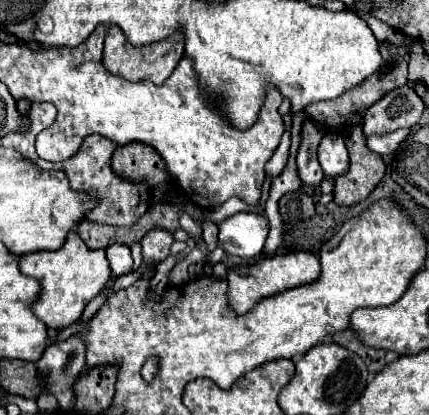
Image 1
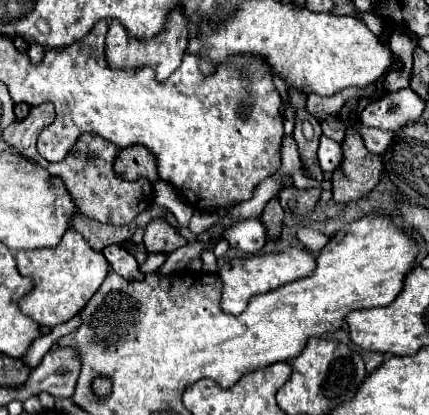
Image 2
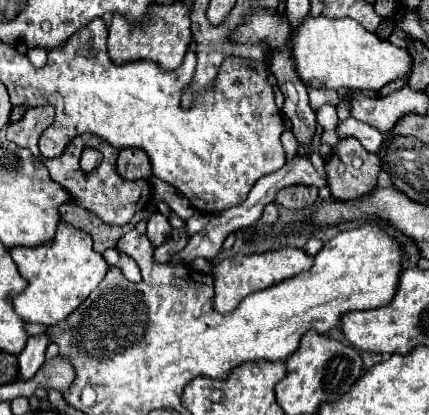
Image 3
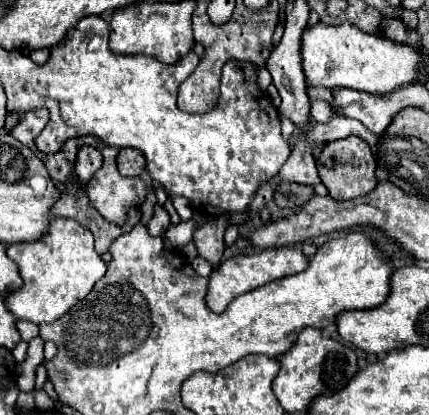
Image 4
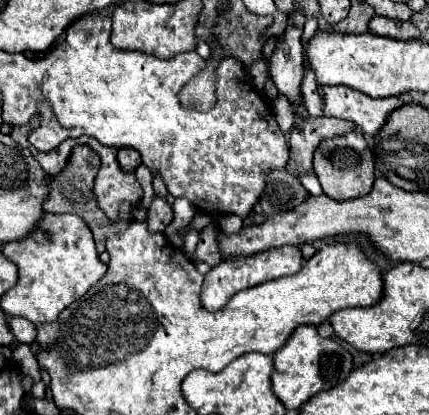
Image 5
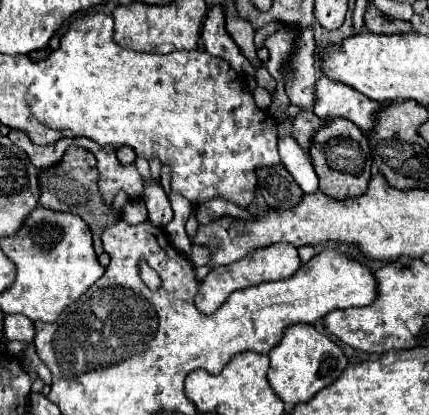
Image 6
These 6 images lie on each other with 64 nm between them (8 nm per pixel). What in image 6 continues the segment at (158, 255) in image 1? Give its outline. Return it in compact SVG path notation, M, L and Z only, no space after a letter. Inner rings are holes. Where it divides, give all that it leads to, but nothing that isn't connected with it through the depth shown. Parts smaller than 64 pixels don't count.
M150 178L144 184L144 196L142 196L146 208L148 208L148 220L154 226L166 226L172 220L172 208L170 208L170 200L164 192L164 188Z

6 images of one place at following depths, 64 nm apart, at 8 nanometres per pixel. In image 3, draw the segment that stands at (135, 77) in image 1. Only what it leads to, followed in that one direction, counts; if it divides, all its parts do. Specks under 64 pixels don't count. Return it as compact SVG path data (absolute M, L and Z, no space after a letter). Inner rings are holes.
M172 2L172 4L156 4L140 22L130 22L126 16L114 14L110 24L108 36L108 54L114 62L126 60L140 60L148 58L158 62L164 70L174 70L182 64L182 58L192 42L190 32L190 6L186 2Z

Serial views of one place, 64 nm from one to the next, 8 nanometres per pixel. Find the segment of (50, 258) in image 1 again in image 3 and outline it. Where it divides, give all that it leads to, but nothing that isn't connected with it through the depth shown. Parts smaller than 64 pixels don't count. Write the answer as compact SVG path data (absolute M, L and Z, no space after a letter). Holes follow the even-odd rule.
M66 222L58 224L54 240L32 248L16 246L10 250L10 256L16 262L18 272L28 280L28 286L12 300L12 306L24 322L42 326L52 326L74 312L108 272L108 264L102 254L92 250L92 238Z

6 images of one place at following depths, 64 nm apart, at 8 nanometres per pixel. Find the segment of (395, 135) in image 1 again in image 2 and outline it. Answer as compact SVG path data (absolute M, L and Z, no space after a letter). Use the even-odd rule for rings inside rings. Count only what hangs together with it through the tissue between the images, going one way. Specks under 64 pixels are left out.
M356 124L356 130L362 136L364 146L368 148L368 152L374 152L374 154L382 154L392 144L392 138L394 138L392 132L364 128L364 124Z

